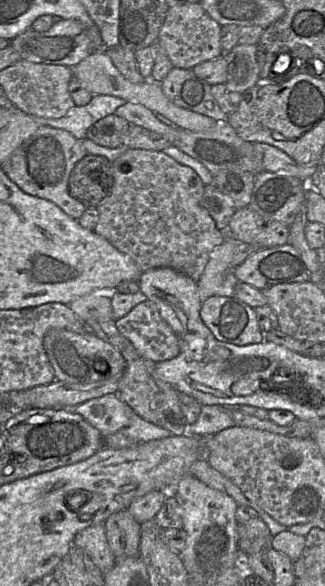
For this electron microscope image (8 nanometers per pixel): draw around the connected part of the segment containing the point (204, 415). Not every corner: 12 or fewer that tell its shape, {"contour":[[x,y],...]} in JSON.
{"contour":[[202,405],[186,434],[209,438],[234,427],[232,408]]}

